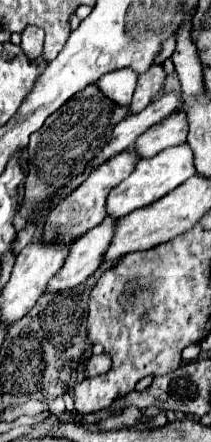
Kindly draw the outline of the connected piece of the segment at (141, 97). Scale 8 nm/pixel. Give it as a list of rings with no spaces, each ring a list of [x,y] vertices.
[[[155,63],[151,65],[149,71],[139,75],[139,83],[131,101],[131,113],[139,113],[141,109],[145,109],[147,103],[151,103],[161,93],[165,79],[167,79],[167,73],[163,63]]]

